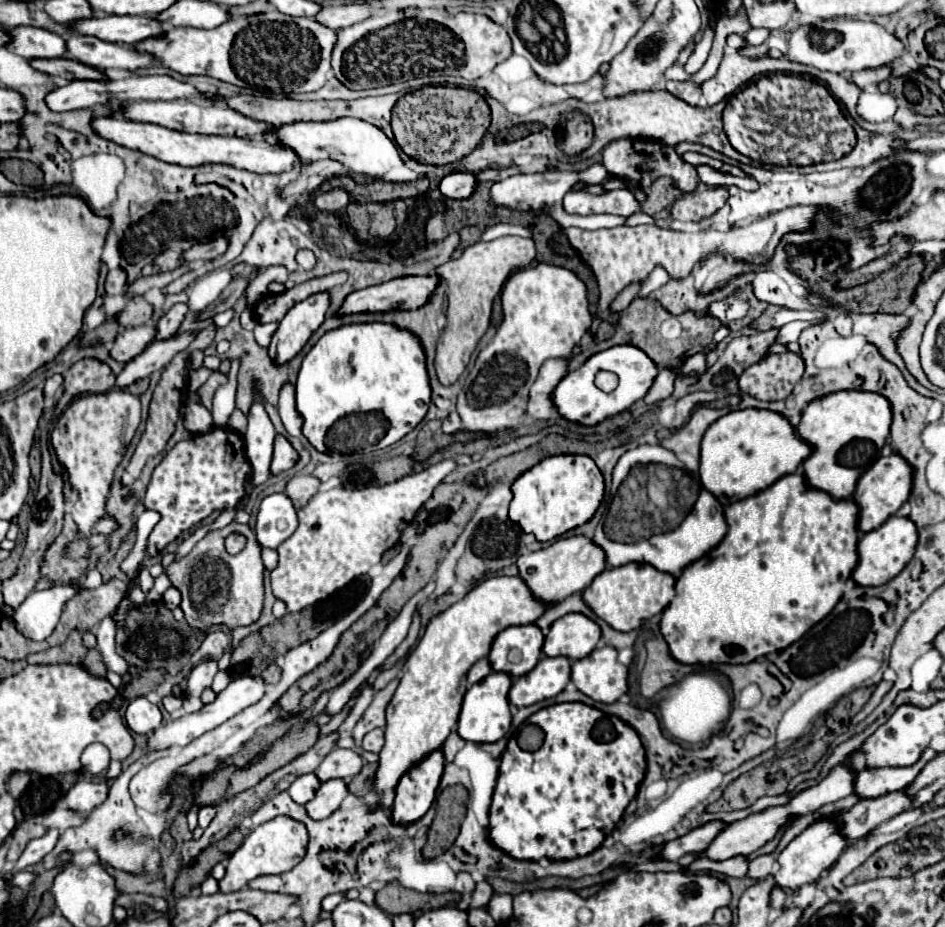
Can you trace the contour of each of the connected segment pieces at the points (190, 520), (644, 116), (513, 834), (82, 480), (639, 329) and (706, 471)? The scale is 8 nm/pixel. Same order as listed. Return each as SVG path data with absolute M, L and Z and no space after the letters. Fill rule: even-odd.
M213 428L207 434L175 444L154 469L145 494L145 508L161 514L161 520L149 534L149 556L155 558L169 542L177 540L185 530L211 516L215 510L235 508L243 498L245 480L249 476L251 464L245 458L243 440L229 428Z
M661 90L661 92L631 92L625 96L617 96L617 98L609 98L597 104L585 104L581 100L569 100L565 104L561 104L563 110L579 110L585 116L589 116L589 120L593 122L595 128L595 140L589 146L589 150L585 150L581 154L581 158L589 158L593 154L597 154L599 150L603 150L609 142L619 140L619 138L633 138L633 140L657 140L661 144L667 146L675 146L679 142L699 142L705 144L741 164L755 164L753 160L747 160L747 156L739 156L739 152L735 152L731 148L731 144L727 144L727 136L723 132L723 124L721 124L721 112L725 108L725 104L715 104L711 108L693 108L687 102L671 96L669 92Z
M579 702L541 708L523 726L527 724L539 726L545 732L545 740L537 752L523 752L515 738L509 740L501 756L499 778L489 808L489 840L515 860L537 862L541 858L573 860L575 856L587 856L603 844L607 830L617 826L627 804L635 798L645 774L643 744L637 732L623 724L623 720Z
M109 390L104 394L83 395L79 400L75 400L61 414L61 418L57 420L57 424L51 432L51 446L55 450L55 456L57 456L59 464L63 466L67 482L79 492L79 502L71 508L71 516L73 516L73 520L77 524L77 530L83 538L91 538L91 536L99 536L99 534L109 536L119 528L117 520L107 512L107 498L109 498L111 482L115 478L115 470L121 464L139 422L141 422L141 402L139 402L139 398L129 392L123 392L123 390Z
M635 298L629 308L625 308L621 314L619 314L619 320L617 320L617 328L615 328L615 336L613 336L613 346L615 344L631 344L631 346L637 346L641 348L655 364L657 368L671 368L671 370L677 370L683 366L683 362L701 352L711 340L713 340L713 334L721 328L721 322L715 320L715 318L705 318L705 316L693 316L693 314L683 314L679 316L679 324L681 324L681 336L679 338L673 338L673 340L667 340L663 334L661 334L661 326L663 322L667 322L671 316L659 306L659 302L651 300L651 298Z
M755 408L737 410L725 414L707 428L701 442L699 478L703 486L717 500L723 498L723 506L727 506L769 488L785 474L797 472L809 452L811 448L795 436L793 426L777 412Z

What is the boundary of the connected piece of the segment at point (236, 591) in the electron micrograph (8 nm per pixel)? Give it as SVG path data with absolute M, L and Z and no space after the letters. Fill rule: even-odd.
M231 522L221 530L211 530L185 558L169 564L165 574L181 592L181 608L189 626L207 630L207 626L225 624L235 630L239 626L251 626L259 620L263 608L263 570L265 566L261 560L261 546L257 544L255 534L247 524ZM229 534L243 534L247 538L245 548L235 556L227 554L225 550L225 538Z

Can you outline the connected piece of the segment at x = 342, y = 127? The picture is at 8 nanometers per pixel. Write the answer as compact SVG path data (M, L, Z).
M355 118L331 120L331 122L295 122L289 126L277 126L271 134L279 144L295 150L303 160L339 160L353 172L379 178L385 170L403 164L399 146L385 136L383 130Z

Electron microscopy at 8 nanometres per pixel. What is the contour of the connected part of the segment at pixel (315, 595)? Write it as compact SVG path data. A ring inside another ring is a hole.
M443 460L387 486L367 486L361 490L333 488L315 494L307 506L297 510L299 526L293 536L277 548L279 564L271 570L273 596L285 602L287 612L301 612L303 608L329 598L353 578L367 574L371 566L381 562L383 552L397 544L403 528L411 524L433 488L455 468L455 460Z

